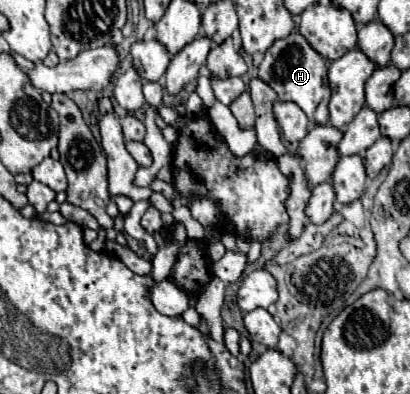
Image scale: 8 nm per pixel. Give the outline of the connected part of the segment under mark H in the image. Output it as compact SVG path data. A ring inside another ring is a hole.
M293 32L287 38L277 40L269 48L269 56L265 56L257 66L257 78L277 92L279 102L297 104L307 114L311 124L325 126L329 122L327 104L331 98L331 90L327 84L327 62L307 44L301 34Z

